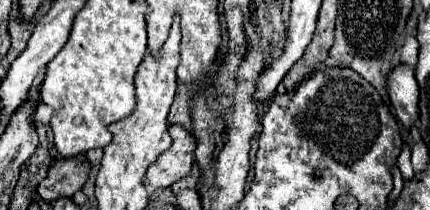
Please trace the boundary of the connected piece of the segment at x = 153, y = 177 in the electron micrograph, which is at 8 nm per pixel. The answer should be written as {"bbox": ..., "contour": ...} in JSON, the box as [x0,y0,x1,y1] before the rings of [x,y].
{"bbox":[145,125,195,191],"contour":[[[171,125],[169,135],[173,137],[171,149],[167,149],[149,169],[145,175],[145,187],[149,191],[159,187],[169,187],[175,181],[183,179],[193,165],[193,151],[195,151],[195,137],[191,131],[185,131],[181,125]]]}

